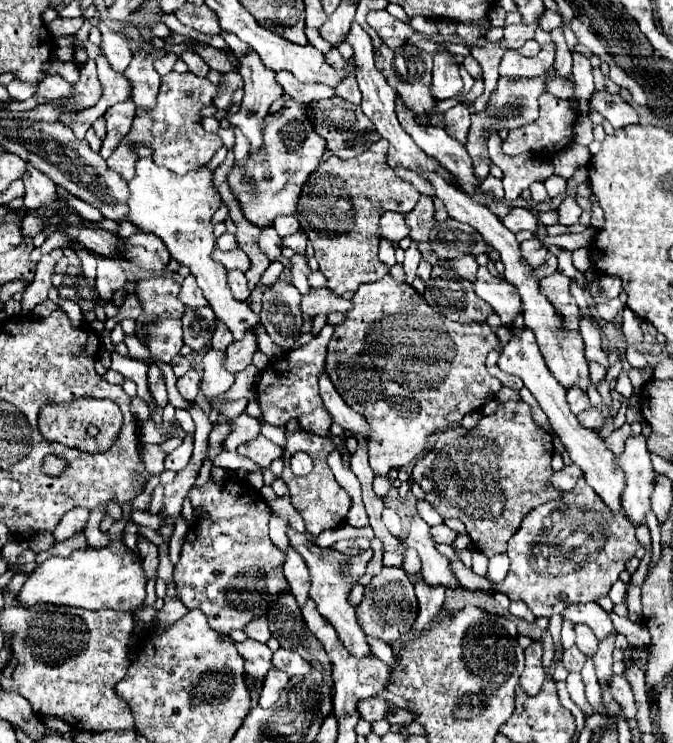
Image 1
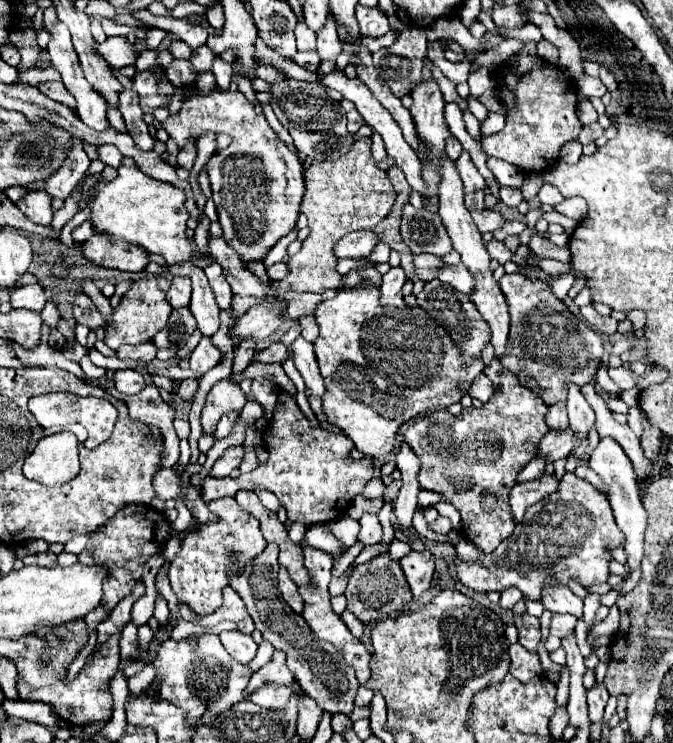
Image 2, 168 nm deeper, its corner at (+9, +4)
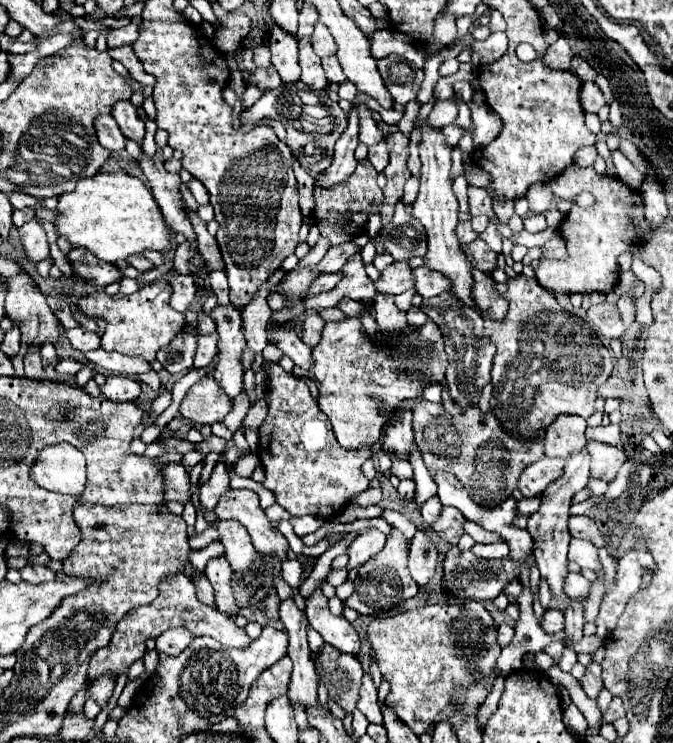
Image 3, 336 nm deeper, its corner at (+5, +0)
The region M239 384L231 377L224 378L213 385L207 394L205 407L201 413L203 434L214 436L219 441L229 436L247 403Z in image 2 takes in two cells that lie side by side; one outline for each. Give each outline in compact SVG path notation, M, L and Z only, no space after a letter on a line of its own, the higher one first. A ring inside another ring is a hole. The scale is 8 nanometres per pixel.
M231 377L224 378L211 387L207 394L203 413L201 413L203 434L215 436L217 423L222 416L230 412L242 412L247 399L239 387L239 384L234 382Z
M230 412L229 414L222 416L221 420L217 423L217 430L213 437L214 441L219 441L225 438L225 436L229 436L237 418L239 418L240 415L240 412Z

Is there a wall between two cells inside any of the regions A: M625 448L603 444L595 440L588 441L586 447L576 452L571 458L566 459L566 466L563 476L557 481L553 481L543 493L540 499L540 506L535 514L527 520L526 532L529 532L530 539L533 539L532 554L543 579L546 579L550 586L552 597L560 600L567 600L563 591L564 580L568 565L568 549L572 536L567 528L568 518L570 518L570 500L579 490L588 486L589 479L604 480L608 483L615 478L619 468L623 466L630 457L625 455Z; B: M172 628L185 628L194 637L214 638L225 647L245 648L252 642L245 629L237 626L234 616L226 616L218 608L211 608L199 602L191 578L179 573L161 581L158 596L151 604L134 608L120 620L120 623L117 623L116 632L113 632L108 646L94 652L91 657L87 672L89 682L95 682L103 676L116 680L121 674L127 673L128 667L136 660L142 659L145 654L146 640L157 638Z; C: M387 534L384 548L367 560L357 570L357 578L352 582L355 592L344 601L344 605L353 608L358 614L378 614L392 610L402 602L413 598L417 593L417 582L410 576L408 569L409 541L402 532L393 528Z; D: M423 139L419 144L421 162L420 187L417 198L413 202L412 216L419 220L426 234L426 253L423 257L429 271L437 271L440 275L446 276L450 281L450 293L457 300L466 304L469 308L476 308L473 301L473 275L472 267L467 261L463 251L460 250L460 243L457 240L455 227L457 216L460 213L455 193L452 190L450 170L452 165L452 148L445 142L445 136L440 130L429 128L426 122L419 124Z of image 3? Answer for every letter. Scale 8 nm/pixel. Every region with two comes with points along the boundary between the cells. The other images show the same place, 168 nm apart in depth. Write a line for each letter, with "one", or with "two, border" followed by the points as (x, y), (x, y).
A: two, border (586, 447), (585, 452), (589, 457), (590, 478)
B: one
C: one
D: one

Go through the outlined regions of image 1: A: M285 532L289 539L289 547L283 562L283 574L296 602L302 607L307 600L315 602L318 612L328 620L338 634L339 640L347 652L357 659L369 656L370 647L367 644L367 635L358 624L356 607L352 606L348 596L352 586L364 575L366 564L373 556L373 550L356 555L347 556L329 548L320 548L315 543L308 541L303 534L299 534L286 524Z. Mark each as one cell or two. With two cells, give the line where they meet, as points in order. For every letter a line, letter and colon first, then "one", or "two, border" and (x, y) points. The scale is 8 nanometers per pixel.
A: two, border (289, 547), (302, 559), (309, 573), (309, 598)

